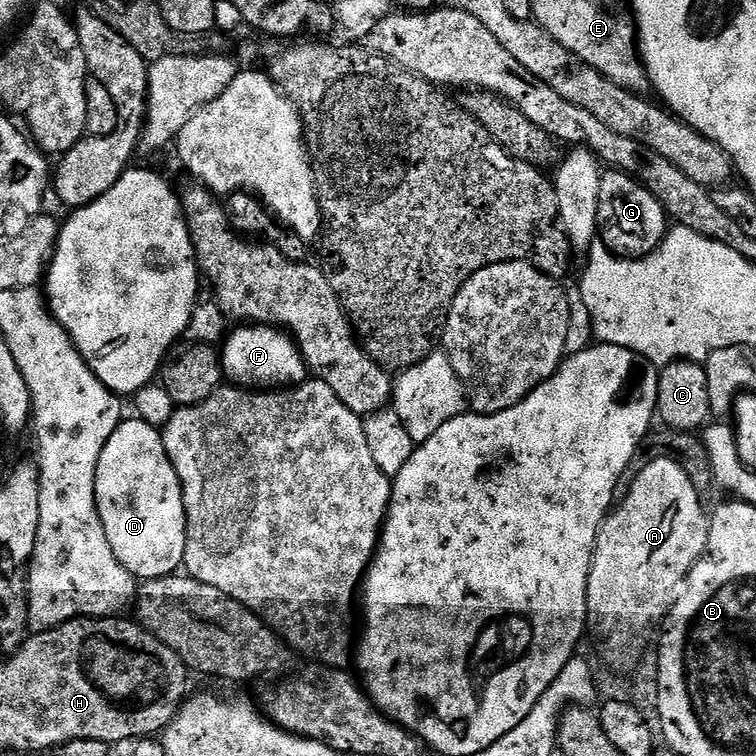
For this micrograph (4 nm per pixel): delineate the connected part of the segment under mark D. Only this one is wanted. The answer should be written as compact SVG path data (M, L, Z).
M139 418L121 419L110 434L110 442L98 458L96 471L96 505L106 530L106 542L114 550L114 558L137 581L157 580L181 571L186 550L186 510L178 474L166 454L164 438L159 427L148 425Z

